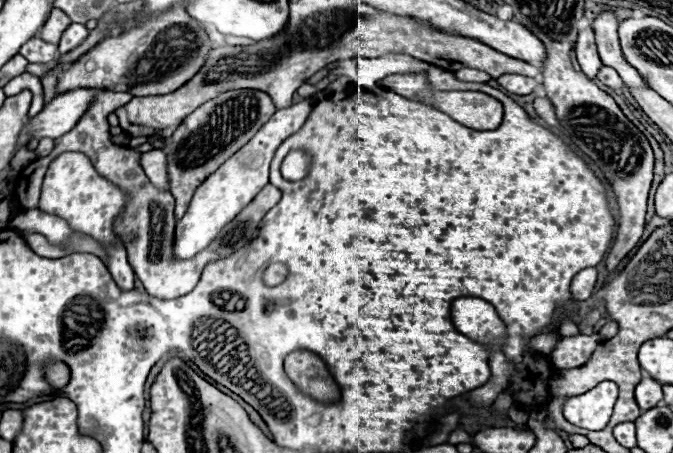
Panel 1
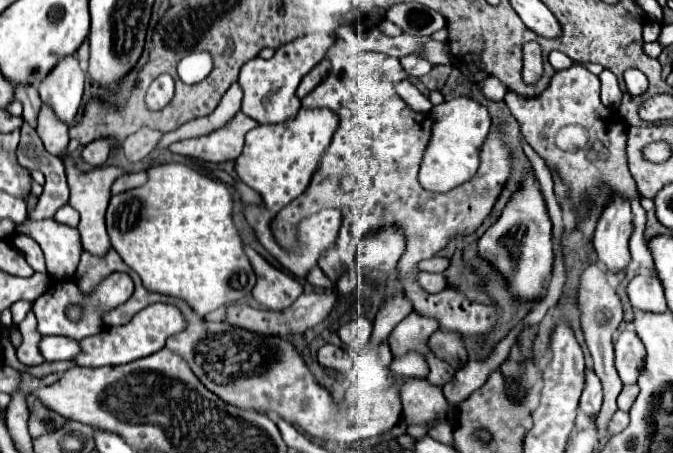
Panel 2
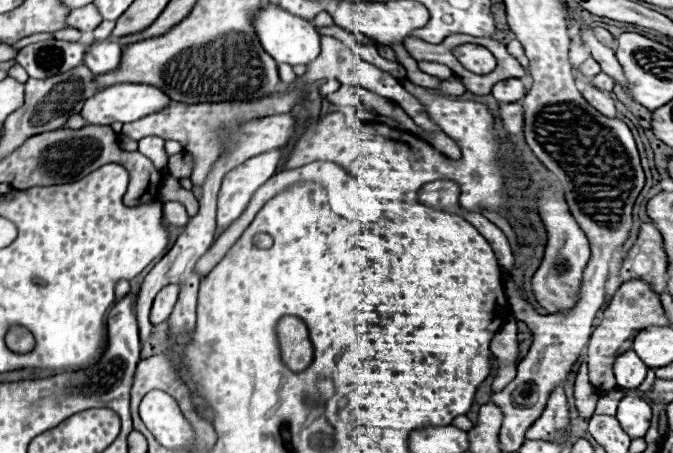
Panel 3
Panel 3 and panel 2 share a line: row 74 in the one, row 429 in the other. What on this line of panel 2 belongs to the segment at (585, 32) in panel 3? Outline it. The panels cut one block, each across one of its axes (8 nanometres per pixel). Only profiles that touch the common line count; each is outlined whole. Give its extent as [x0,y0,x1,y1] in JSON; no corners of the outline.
[608,410,630,434]

